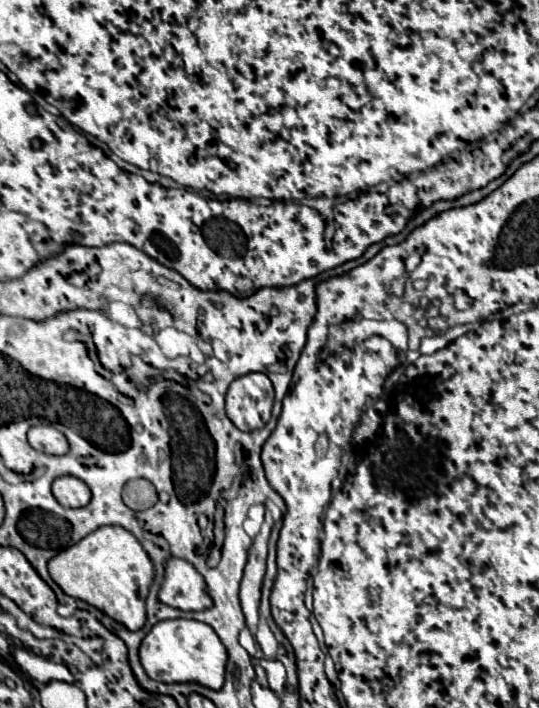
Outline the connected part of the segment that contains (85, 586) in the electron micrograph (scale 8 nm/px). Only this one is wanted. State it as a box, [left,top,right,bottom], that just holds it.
[47,525,155,631]

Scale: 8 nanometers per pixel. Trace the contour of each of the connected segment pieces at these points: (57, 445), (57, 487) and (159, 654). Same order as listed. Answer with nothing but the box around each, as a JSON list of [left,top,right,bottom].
[[29,425,69,455],[53,477,91,509],[139,619,227,689]]

